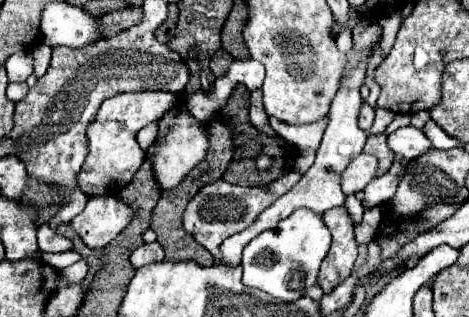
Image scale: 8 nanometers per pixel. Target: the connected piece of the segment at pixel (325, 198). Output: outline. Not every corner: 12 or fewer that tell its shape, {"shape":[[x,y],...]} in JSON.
{"shape":[[366,66],[354,68],[330,106],[316,162],[290,192],[222,242],[220,266],[296,208],[344,204],[340,174],[368,136],[356,124]]}

